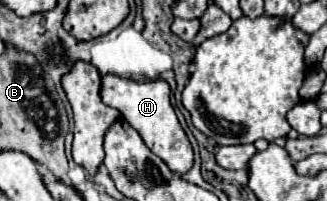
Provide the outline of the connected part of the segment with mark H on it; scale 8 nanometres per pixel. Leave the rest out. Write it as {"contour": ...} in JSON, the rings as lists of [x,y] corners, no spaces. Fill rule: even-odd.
{"contour":[[[111,74],[103,76],[103,90],[101,90],[103,102],[107,106],[119,110],[121,116],[139,132],[139,136],[149,146],[149,150],[153,154],[157,154],[175,174],[181,176],[193,166],[193,148],[177,120],[169,94],[171,94],[171,90],[165,80],[153,80],[153,82],[139,84],[135,80],[127,80],[127,78],[111,76]]]}

